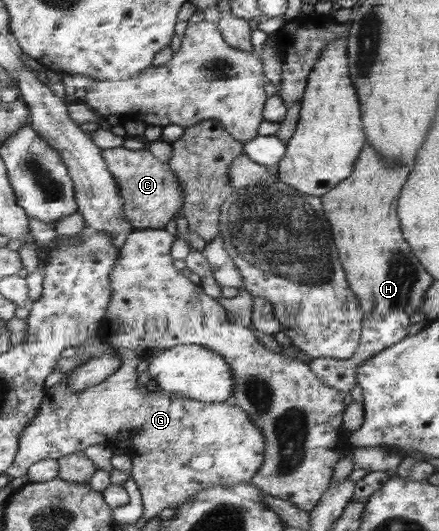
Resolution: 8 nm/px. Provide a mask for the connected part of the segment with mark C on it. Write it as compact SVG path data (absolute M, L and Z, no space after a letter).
M114 148L104 150L104 159L109 171L115 176L123 198L124 217L130 221L134 230L162 230L183 208L185 192L174 170L158 160L150 150L126 150Z

